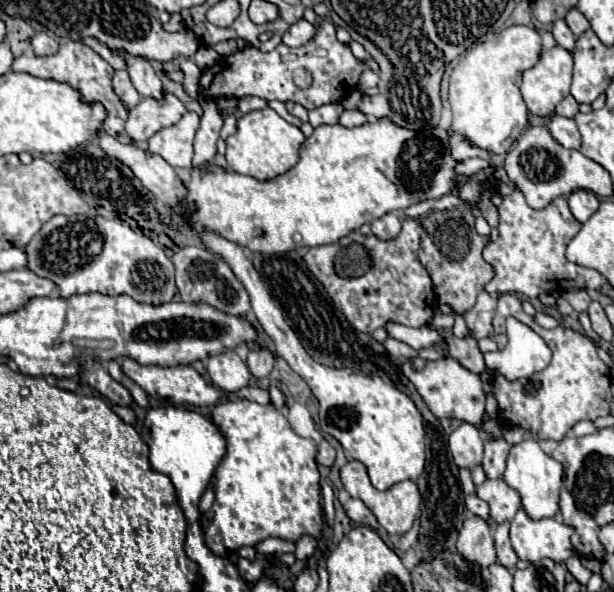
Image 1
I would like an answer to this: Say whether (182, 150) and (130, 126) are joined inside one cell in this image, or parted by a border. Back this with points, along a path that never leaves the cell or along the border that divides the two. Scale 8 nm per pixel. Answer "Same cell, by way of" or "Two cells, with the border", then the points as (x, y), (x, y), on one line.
Two cells, with the border (146, 144), (161, 129), (178, 123), (187, 112)

